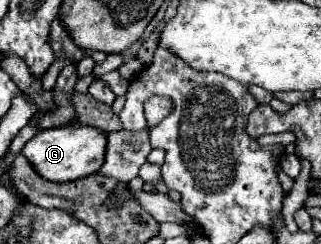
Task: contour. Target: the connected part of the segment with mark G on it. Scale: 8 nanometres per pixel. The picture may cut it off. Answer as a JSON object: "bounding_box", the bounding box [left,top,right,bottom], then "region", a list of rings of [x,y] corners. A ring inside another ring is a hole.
{"bounding_box":[22,123,108,183],"region":[[[74,123],[74,125],[38,131],[38,135],[24,145],[22,155],[26,155],[32,161],[34,169],[38,169],[42,177],[64,183],[64,181],[82,179],[86,175],[96,173],[104,163],[106,141],[108,141],[106,133],[102,133],[100,129],[86,127],[82,123]]]}

